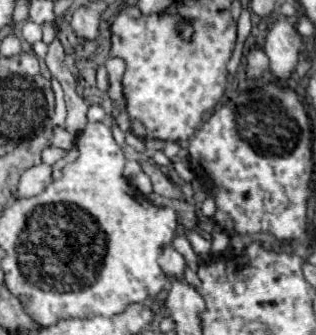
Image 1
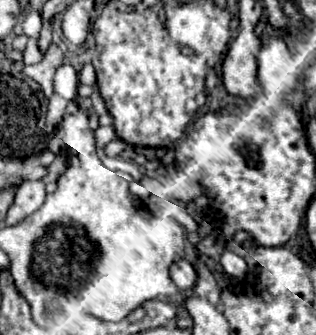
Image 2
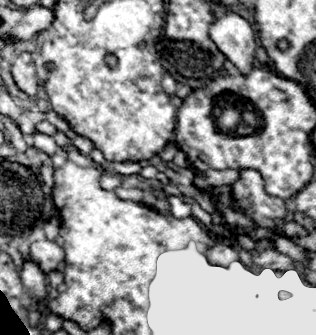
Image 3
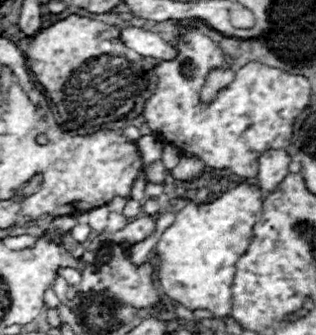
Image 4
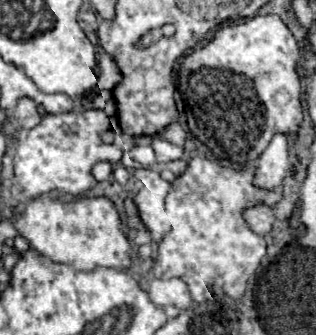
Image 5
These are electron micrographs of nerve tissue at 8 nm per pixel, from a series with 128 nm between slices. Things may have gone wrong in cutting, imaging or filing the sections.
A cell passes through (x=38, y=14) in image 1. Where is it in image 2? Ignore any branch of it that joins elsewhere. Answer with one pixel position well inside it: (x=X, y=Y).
(x=32, y=24)

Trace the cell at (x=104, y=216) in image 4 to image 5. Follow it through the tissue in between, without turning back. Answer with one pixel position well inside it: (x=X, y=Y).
(x=58, y=155)

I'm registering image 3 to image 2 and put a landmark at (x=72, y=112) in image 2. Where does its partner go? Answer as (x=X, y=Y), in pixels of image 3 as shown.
(x=66, y=159)

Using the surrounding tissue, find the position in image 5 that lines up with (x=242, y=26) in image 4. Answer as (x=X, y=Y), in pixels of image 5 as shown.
(x=301, y=234)

